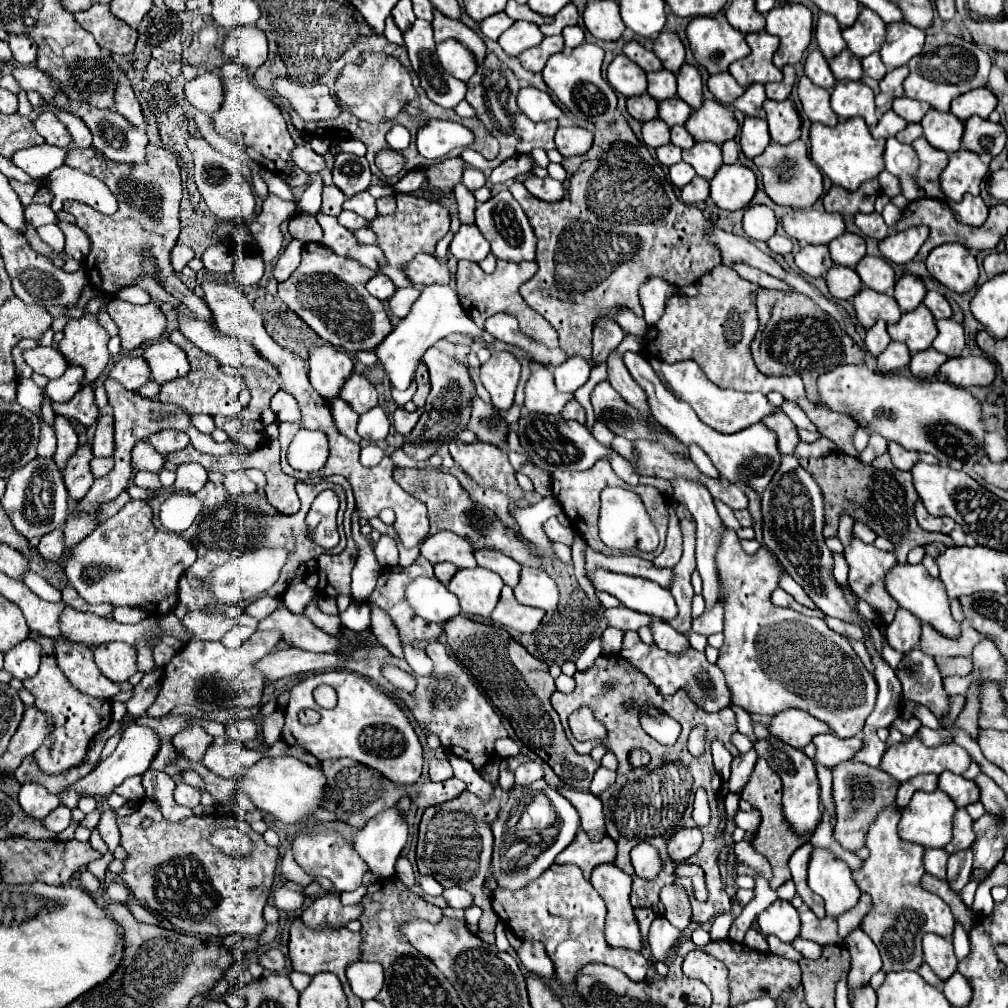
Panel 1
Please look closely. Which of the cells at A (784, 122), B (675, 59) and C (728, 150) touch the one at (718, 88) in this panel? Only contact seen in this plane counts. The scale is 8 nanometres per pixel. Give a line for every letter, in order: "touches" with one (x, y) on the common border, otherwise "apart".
A: apart
B: apart
C: apart

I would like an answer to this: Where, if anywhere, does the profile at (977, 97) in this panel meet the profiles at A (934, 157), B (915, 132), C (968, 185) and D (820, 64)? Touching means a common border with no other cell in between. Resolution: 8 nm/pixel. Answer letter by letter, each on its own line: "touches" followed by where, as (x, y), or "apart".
A: apart
B: apart
C: apart
D: apart

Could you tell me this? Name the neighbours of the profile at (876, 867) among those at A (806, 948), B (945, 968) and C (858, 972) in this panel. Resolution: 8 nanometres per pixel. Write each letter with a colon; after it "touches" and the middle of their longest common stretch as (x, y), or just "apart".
A: apart
B: touches (922, 941)
C: touches (875, 945)

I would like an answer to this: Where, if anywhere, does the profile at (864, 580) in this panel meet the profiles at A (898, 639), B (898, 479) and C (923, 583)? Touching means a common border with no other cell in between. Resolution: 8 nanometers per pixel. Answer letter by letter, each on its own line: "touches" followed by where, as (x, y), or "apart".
A: touches (893, 618)
B: touches (894, 556)
C: touches (886, 589)

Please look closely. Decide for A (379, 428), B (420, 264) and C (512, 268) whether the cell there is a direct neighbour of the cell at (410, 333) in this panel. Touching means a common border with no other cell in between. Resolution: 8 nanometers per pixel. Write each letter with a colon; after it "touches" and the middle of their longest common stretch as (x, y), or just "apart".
A: apart
B: touches (435, 284)
C: touches (465, 309)

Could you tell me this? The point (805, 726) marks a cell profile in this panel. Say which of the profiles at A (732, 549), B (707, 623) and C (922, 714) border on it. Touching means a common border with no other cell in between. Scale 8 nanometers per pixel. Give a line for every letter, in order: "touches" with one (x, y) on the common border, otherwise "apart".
A: touches (805, 711)
B: apart
C: apart

